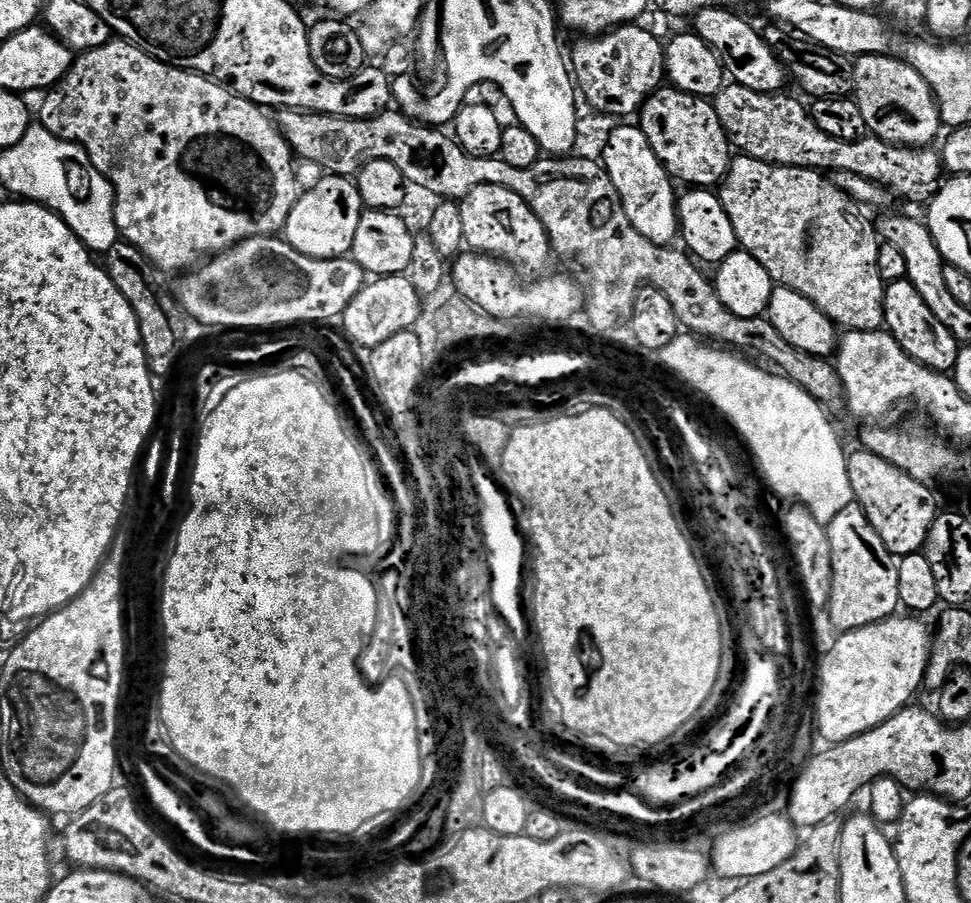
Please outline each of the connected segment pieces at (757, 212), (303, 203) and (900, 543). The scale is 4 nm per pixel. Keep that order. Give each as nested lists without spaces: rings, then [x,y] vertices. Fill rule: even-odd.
[[[740,154],[733,159],[732,164],[728,168],[727,176],[724,177],[719,185],[718,195],[722,206],[725,207],[726,214],[730,216],[730,221],[734,224],[739,247],[743,251],[750,253],[754,258],[758,258],[758,262],[762,262],[766,274],[770,274],[773,285],[794,290],[798,294],[802,294],[802,298],[810,298],[810,302],[814,302],[814,306],[818,306],[818,310],[822,310],[822,314],[829,316],[832,323],[841,329],[853,332],[874,332],[885,327],[884,290],[886,281],[882,278],[882,274],[878,274],[878,266],[876,265],[878,262],[878,250],[882,243],[877,233],[876,225],[871,219],[868,221],[860,213],[863,212],[861,205],[850,199],[842,190],[838,190],[838,186],[834,186],[825,173],[814,168],[787,168],[781,164],[767,164],[761,160],[754,159],[752,156]]]
[[[321,175],[321,180],[309,192],[301,191],[296,198],[296,204],[290,210],[290,218],[284,223],[283,235],[290,246],[310,258],[338,258],[348,256],[354,246],[354,234],[360,229],[360,218],[365,215],[366,207],[357,185],[347,176]]]
[[[857,450],[848,456],[848,473],[855,503],[861,504],[869,522],[878,530],[886,550],[899,558],[921,551],[928,544],[930,526],[936,521],[938,507],[931,487],[914,482],[910,474],[902,474],[890,462],[878,458],[878,454]]]

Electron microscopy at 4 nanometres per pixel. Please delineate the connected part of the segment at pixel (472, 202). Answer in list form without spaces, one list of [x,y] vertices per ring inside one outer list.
[[[502,185],[475,186],[459,201],[459,205],[460,232],[471,251],[497,257],[520,270],[529,268],[536,272],[532,274],[545,271],[543,268],[548,259],[554,256],[552,244],[545,226],[518,193]]]

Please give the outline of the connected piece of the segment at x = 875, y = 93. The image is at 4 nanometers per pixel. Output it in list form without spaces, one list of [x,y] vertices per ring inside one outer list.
[[[862,55],[853,61],[856,104],[862,111],[868,132],[888,144],[902,144],[904,147],[927,147],[942,130],[940,108],[936,104],[929,83],[912,66],[899,57],[884,55]]]

